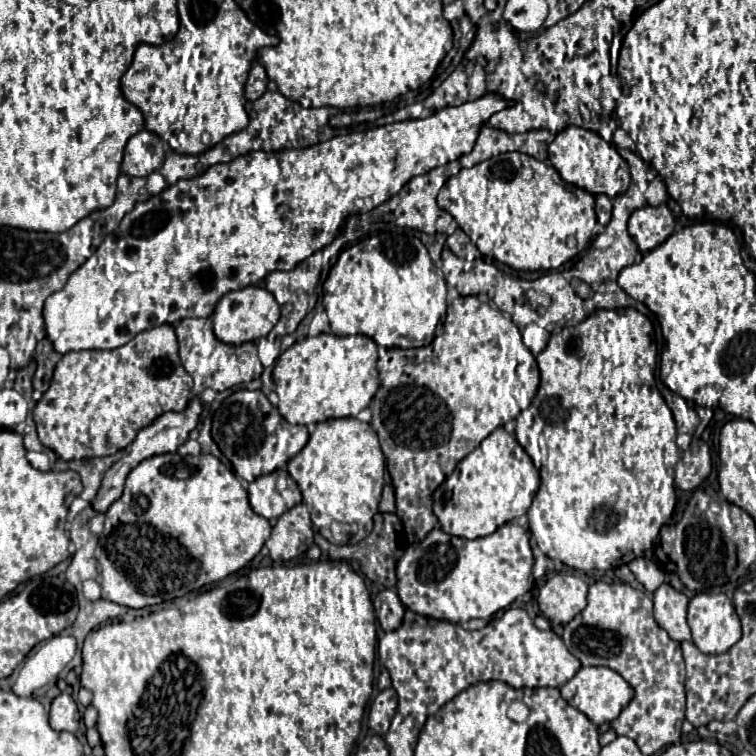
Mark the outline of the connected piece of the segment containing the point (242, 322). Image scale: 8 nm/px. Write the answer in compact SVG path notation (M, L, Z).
M246 286L242 290L224 294L212 314L214 334L218 340L226 344L244 344L268 336L268 332L276 326L278 318L280 318L280 304L266 288L260 286Z

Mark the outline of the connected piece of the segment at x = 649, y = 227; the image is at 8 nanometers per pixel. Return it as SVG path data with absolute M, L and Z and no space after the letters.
M666 204L644 206L632 212L628 220L628 232L638 244L640 252L650 252L674 232L674 216Z

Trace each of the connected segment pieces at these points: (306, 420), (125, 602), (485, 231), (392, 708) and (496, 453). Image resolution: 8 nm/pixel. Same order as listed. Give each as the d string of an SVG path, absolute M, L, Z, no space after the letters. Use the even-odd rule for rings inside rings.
M320 334L314 338L304 338L300 342L294 342L288 350L284 350L272 370L274 380L274 392L278 394L278 410L290 424L318 424L328 418L344 418L344 416L358 416L360 410L364 410L370 400L374 398L380 378L376 370L378 360L378 348L372 338L366 338L362 334L356 336L336 336L336 334Z
M158 454L146 458L128 474L124 494L106 510L104 532L96 548L96 560L102 568L102 598L128 608L144 608L180 598L246 566L268 536L270 522L250 508L248 492L234 470L216 456ZM168 536L176 538L186 550L168 550Z
M506 152L472 168L462 168L446 182L446 186L442 186L438 204L454 216L484 256L492 256L514 270L550 270L562 266L588 246L596 224L594 196L590 192L572 184L568 186L551 165L522 152ZM568 236L576 238L576 248L566 246Z
M386 688L382 690L372 706L370 706L370 716L368 716L368 726L378 732L380 736L384 736L390 728L390 722L392 722L392 716L396 712L396 706L398 706L398 694L394 688Z
M496 428L457 465L443 484L452 492L452 506L446 510L446 526L450 530L446 533L472 540L488 536L498 526L524 516L538 492L540 476L518 440L504 428Z

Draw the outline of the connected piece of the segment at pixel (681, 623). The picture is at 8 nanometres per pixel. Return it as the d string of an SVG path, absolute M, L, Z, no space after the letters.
M660 584L652 594L654 600L654 618L676 642L690 640L690 628L686 624L688 598L674 590L670 584Z

